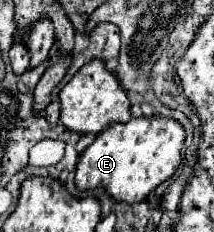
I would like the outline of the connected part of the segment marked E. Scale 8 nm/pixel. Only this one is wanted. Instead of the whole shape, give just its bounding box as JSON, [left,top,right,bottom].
[75,117,185,203]

